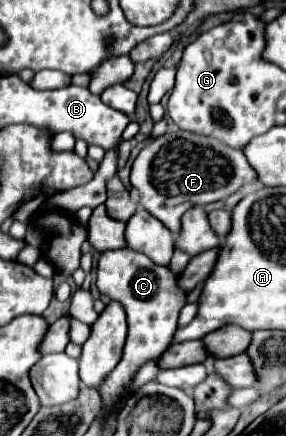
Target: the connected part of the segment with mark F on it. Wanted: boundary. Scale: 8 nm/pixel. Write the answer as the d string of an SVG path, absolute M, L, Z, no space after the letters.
M185 130L163 134L149 142L131 168L131 184L139 190L139 204L159 218L175 236L179 234L179 220L187 208L225 200L253 180L257 180L257 174L241 150Z

